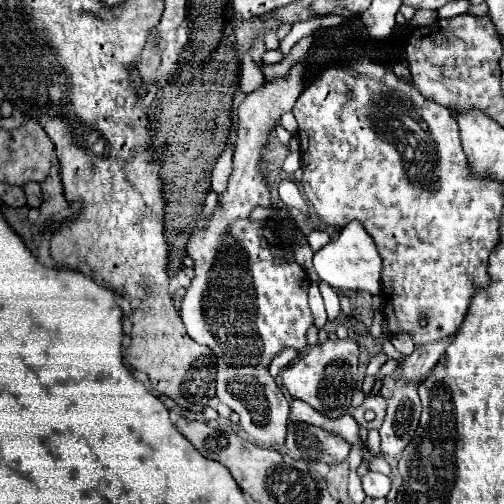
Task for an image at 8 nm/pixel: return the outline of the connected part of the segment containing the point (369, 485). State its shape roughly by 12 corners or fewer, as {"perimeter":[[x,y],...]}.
{"perimeter":[[368,472],[362,478],[366,496],[384,498],[392,482],[384,474]]}

